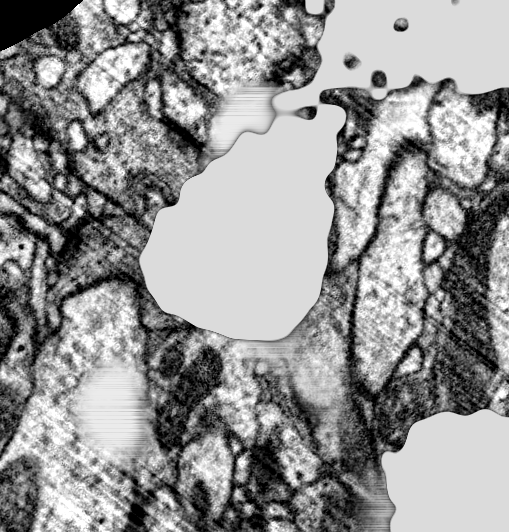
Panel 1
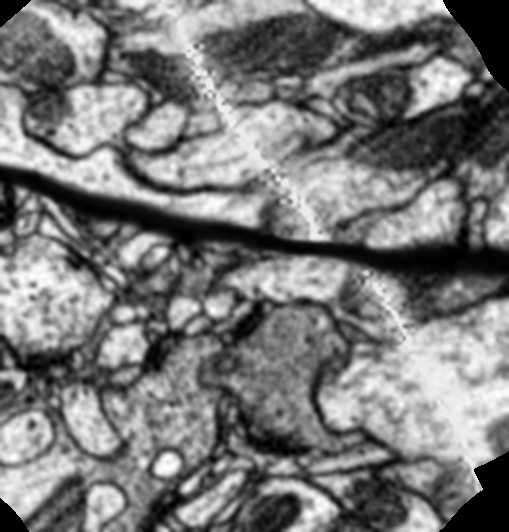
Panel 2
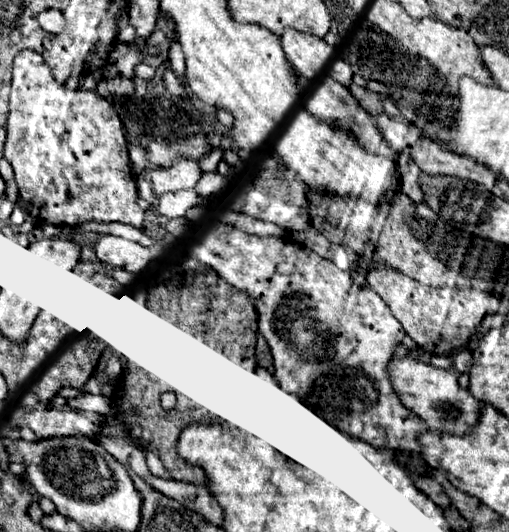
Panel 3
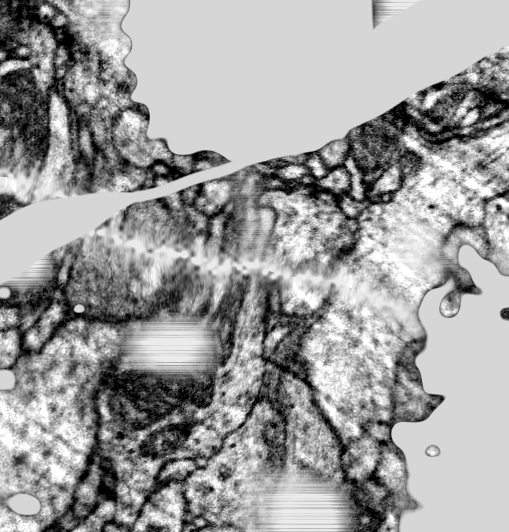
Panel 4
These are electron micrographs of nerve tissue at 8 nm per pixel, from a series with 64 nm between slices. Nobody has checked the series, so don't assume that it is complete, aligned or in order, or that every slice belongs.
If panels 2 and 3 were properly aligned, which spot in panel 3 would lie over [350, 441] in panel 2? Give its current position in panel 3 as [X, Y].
[185, 477]

